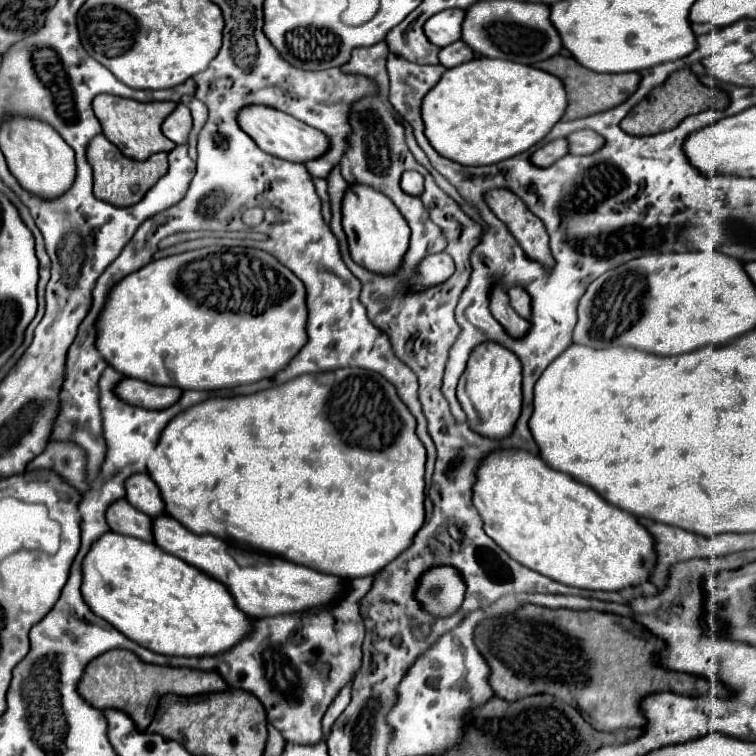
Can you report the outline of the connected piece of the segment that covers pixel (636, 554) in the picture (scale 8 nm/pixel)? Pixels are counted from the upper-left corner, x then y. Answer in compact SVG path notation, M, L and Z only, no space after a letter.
M497 449L481 459L479 469L475 471L473 505L483 519L485 533L511 559L559 583L581 589L617 591L649 579L655 553L647 529L639 525L631 513L603 501L603 497L599 497L599 493L595 493L589 485L551 469L539 455L525 449Z

